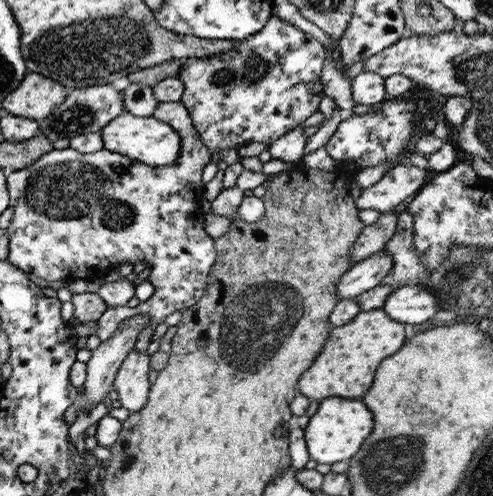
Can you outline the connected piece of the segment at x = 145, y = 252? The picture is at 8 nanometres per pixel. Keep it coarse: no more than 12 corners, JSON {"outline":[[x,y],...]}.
{"outline":[[180,101],[174,164],[53,149],[8,176],[7,260],[53,284],[142,260],[136,340],[207,292],[212,153]]}

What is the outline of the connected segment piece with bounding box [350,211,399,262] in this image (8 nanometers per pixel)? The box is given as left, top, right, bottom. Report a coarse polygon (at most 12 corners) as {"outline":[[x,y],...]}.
{"outline":[[382,213],[364,226],[350,252],[360,262],[381,251],[398,228],[398,216]]}

